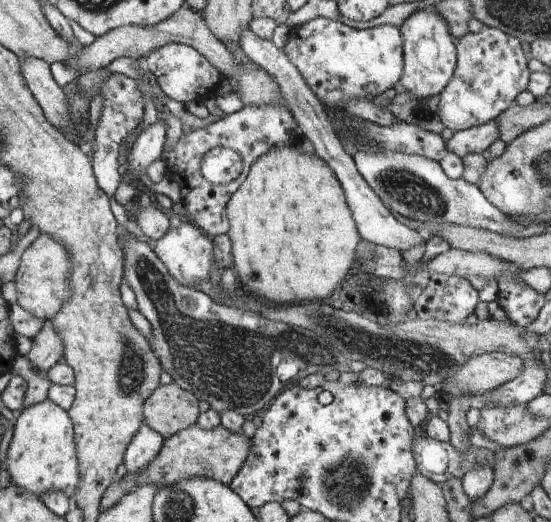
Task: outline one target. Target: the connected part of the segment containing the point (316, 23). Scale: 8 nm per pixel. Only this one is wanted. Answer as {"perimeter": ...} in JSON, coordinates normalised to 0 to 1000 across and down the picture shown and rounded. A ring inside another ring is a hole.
{"perimeter":[[[579,33],[530,54],[514,94],[592,209],[624,209],[635,192],[672,195],[715,169],[731,140],[730,84],[724,54],[708,46],[646,56]]]}

